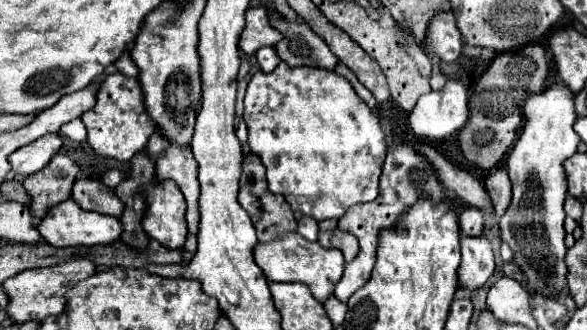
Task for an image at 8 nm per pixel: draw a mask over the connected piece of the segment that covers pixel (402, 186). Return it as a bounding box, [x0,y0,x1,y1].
[334,142,446,302]

